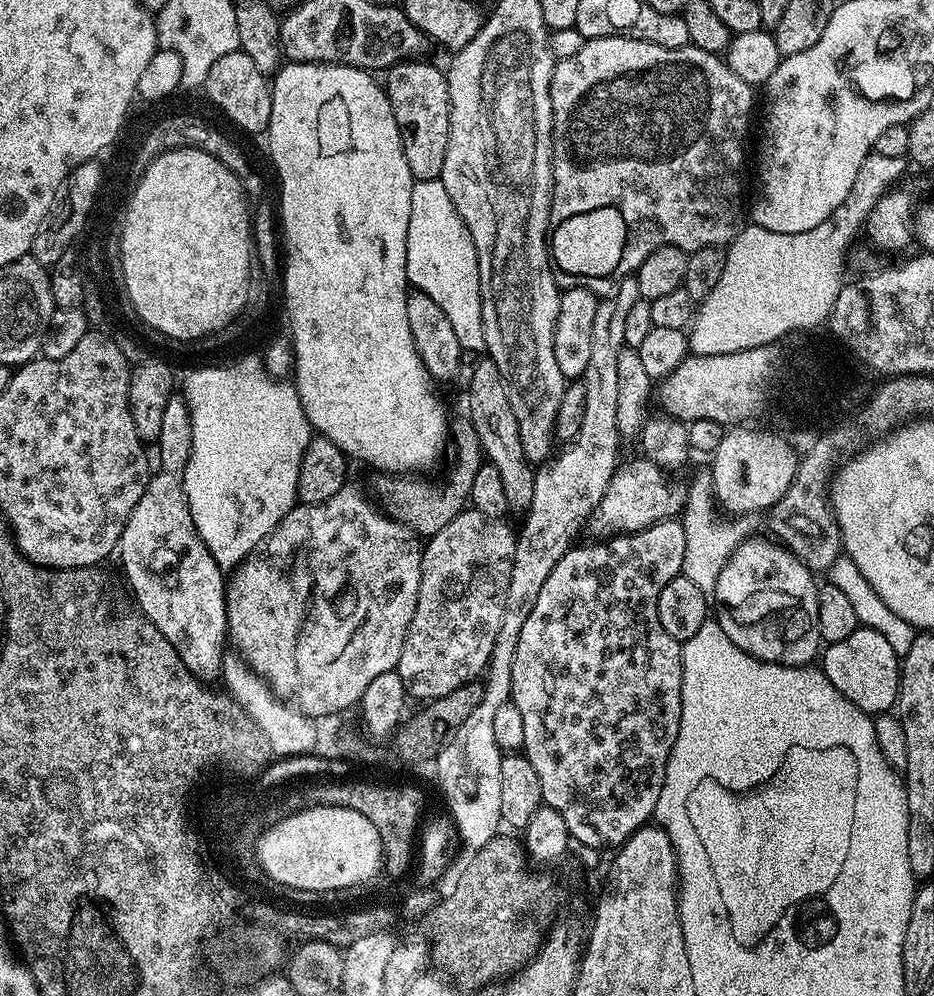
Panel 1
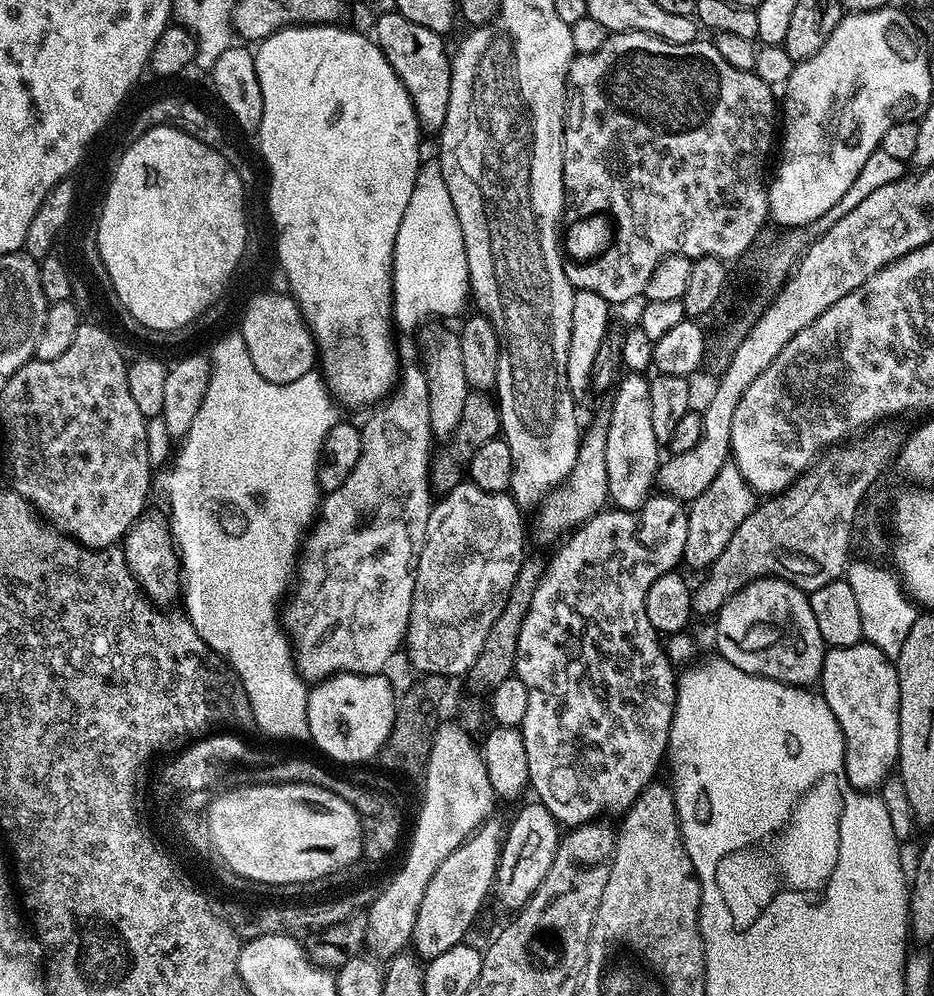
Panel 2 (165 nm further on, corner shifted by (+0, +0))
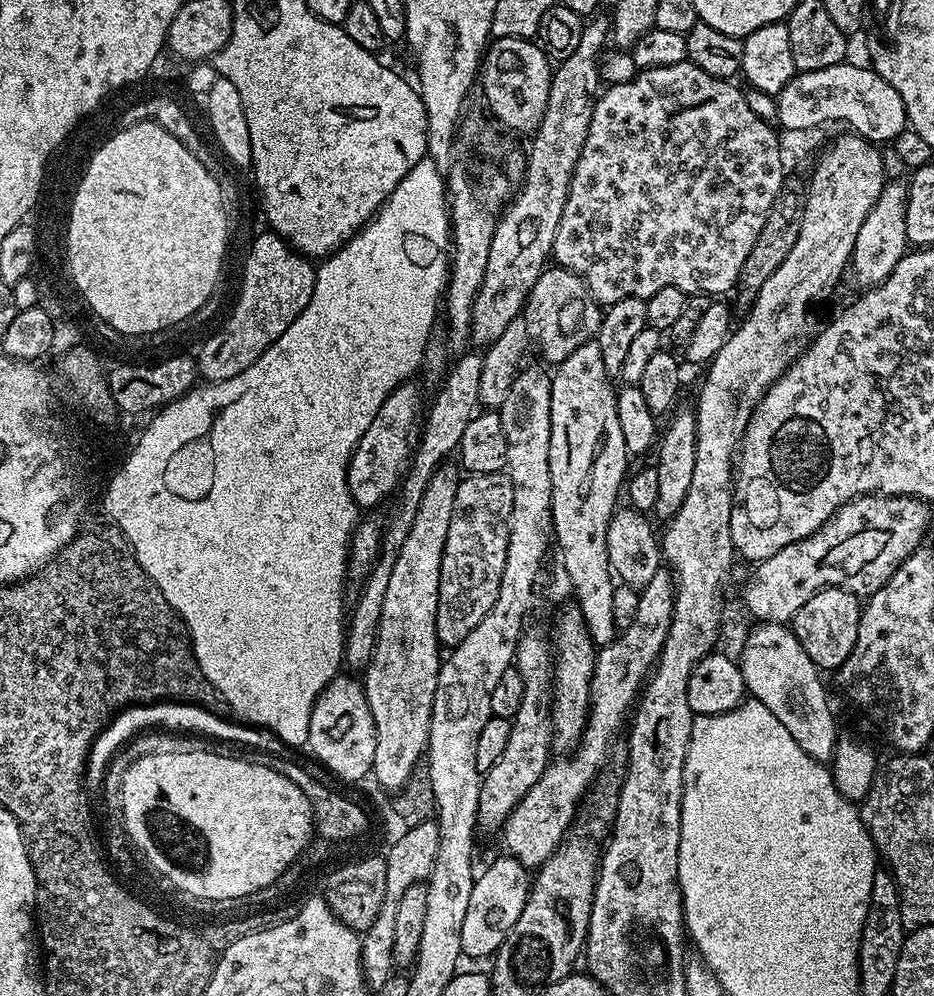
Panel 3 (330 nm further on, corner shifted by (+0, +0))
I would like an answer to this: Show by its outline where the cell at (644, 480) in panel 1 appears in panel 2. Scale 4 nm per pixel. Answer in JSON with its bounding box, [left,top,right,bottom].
[658,292,824,502]

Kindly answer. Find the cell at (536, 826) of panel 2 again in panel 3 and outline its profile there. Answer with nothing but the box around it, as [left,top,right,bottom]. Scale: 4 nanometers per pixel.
[461,854,530,957]

